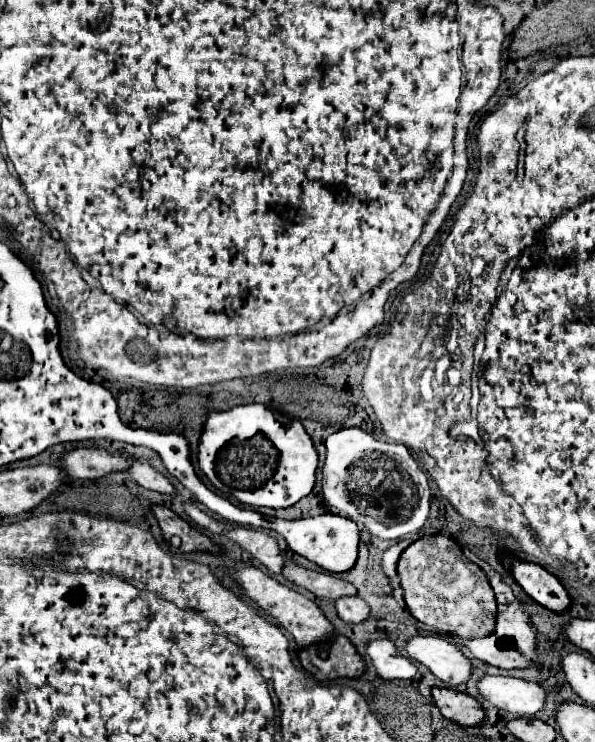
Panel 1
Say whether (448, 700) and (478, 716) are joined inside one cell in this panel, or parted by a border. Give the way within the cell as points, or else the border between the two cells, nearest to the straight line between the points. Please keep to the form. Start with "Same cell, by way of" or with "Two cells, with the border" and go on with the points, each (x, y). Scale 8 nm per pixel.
Same cell, by way of (463, 709)

